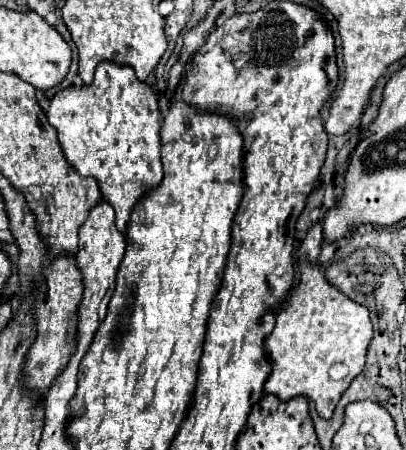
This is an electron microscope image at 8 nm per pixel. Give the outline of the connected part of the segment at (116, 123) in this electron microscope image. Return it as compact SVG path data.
M101 61L91 85L71 85L55 93L47 109L47 119L57 129L67 161L83 177L97 179L103 199L115 209L117 229L125 233L131 207L147 189L159 185L163 179L159 155L161 113L153 87L139 81L127 65Z

